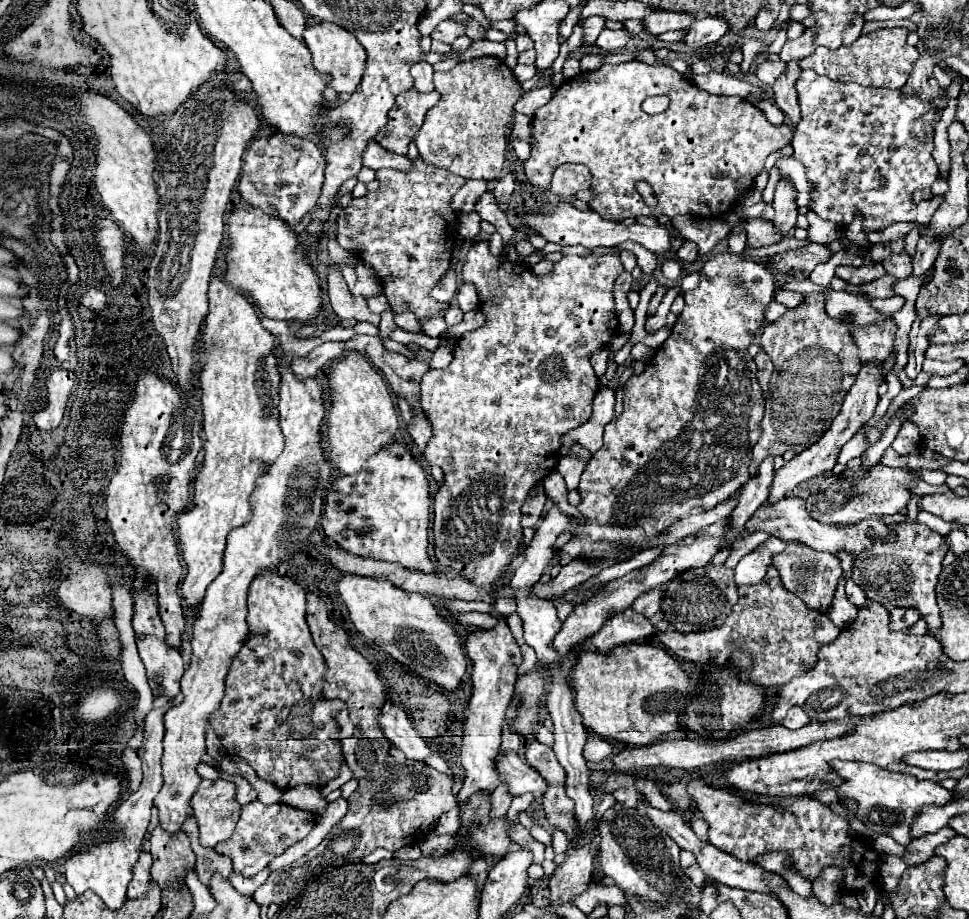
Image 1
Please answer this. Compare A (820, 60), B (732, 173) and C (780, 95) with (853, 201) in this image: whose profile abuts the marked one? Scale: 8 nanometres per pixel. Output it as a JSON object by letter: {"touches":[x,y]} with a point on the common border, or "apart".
{"A":{"touches":[848,82]},"B":{"touches":[793,134]},"C":{"touches":[796,97]}}

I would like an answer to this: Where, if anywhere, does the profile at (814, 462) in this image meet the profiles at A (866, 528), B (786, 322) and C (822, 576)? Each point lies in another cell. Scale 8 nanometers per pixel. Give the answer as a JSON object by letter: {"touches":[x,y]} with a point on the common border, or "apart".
{"A":{"touches":[777,500]},"B":{"touches":[836,416]},"C":"apart"}

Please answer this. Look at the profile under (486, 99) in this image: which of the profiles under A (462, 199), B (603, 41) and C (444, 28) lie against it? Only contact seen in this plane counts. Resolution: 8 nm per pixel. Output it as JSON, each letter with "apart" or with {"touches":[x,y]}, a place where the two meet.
{"A":{"touches":[479,179]},"B":"apart","C":"apart"}

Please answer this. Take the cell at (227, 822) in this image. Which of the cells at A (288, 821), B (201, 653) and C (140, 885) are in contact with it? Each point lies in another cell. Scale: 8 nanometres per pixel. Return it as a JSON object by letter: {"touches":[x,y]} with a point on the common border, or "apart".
{"A":{"touches":[232,832]},"B":{"touches":[191,795]},"C":"apart"}

